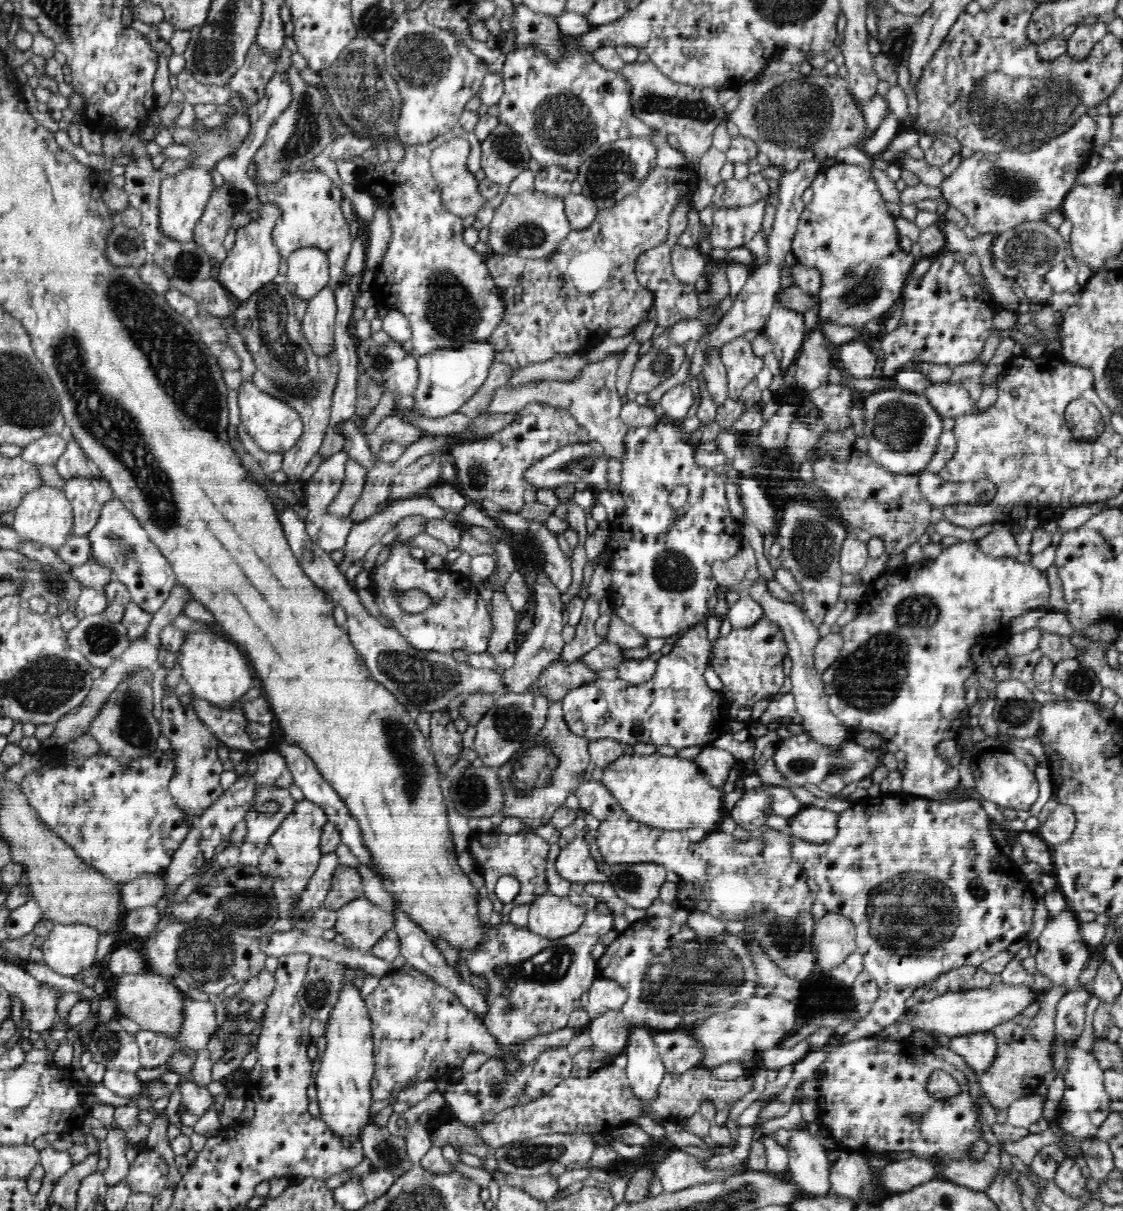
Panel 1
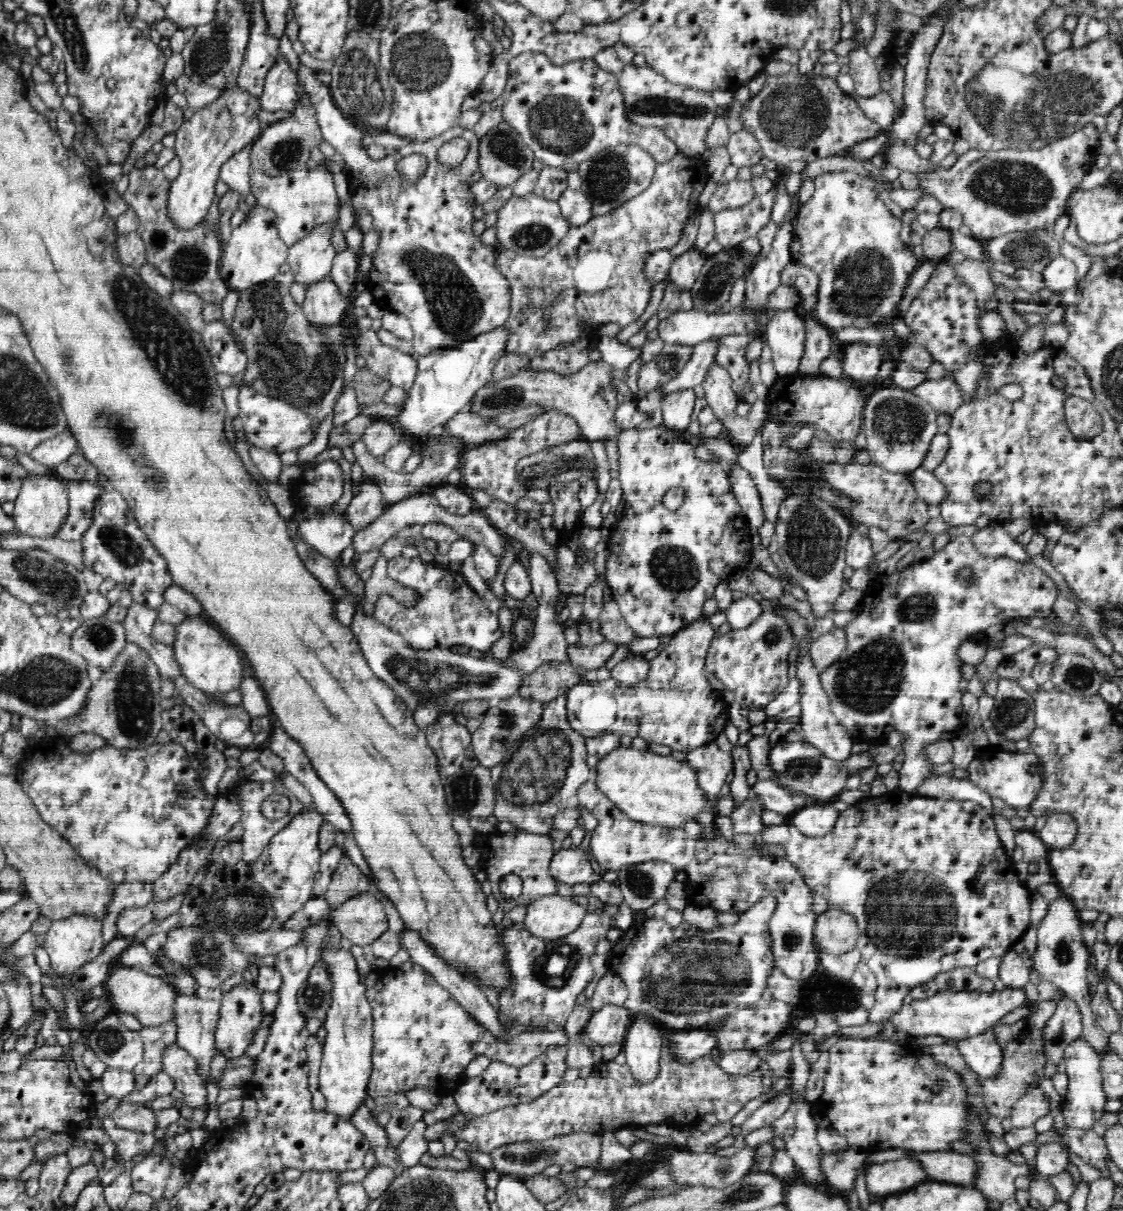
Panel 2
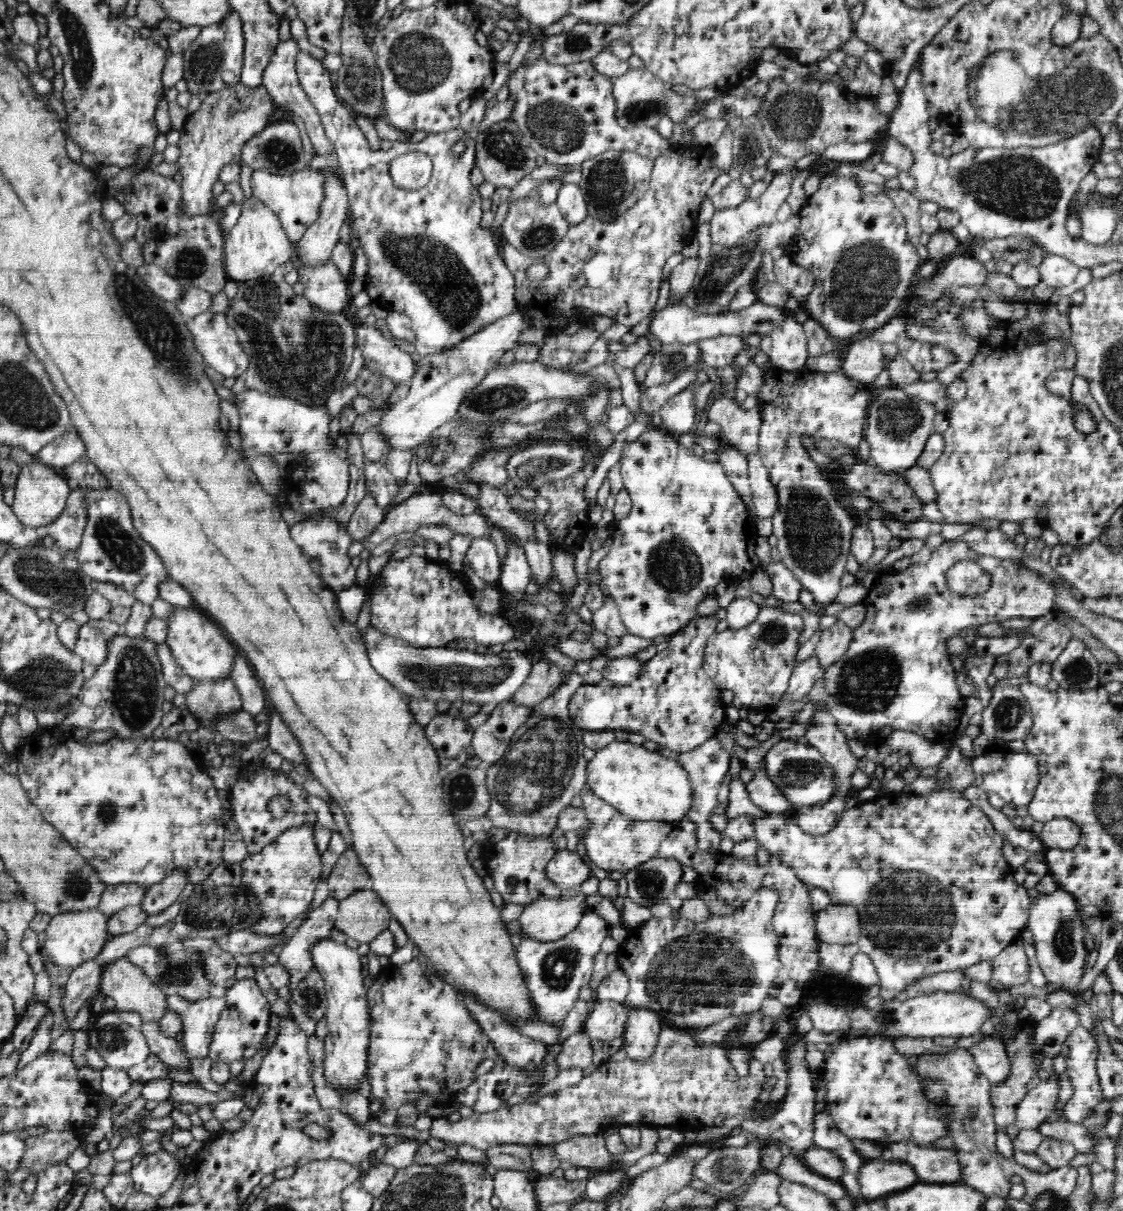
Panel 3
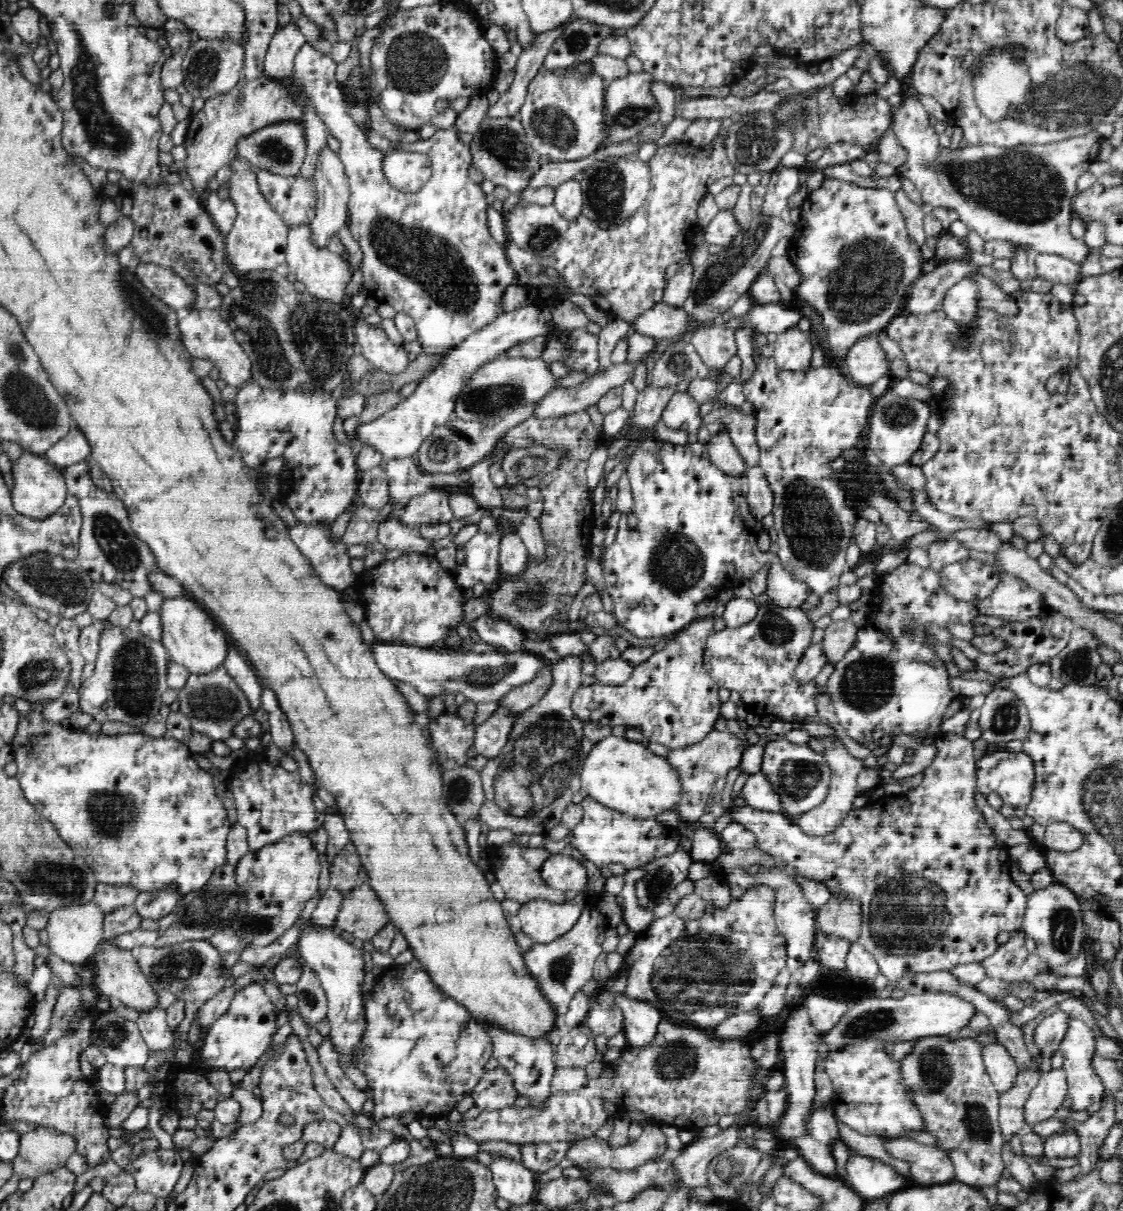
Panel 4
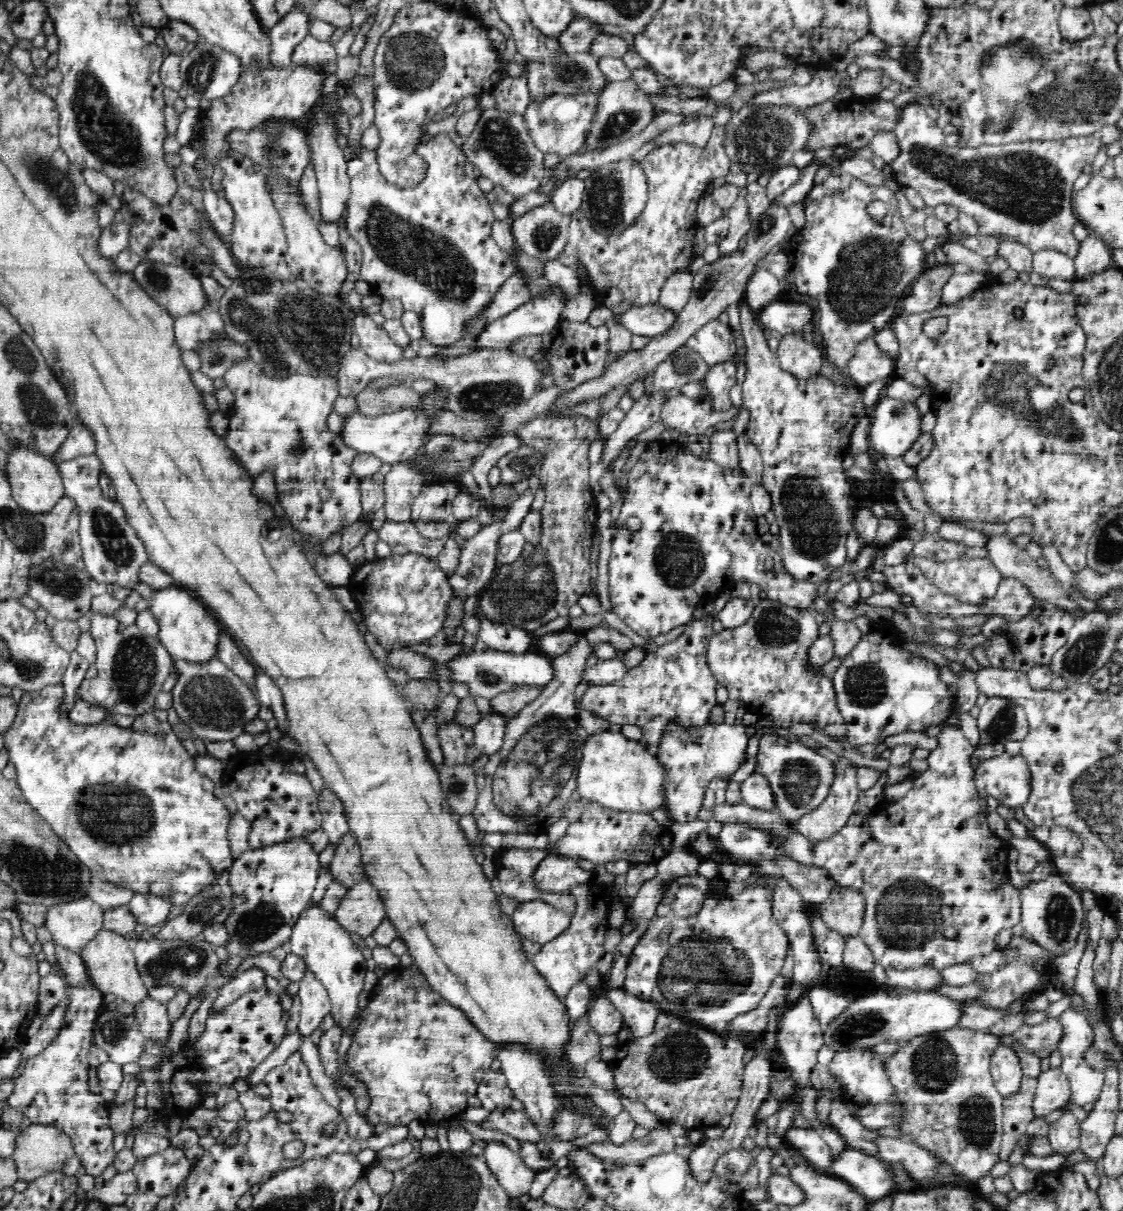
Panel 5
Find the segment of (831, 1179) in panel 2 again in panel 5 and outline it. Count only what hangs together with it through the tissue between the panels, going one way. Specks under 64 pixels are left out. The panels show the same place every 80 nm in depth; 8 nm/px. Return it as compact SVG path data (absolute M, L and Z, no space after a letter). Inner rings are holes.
M791 1126L783 1139L792 1144L793 1149L799 1156L806 1159L812 1169L828 1174L833 1162L833 1155L816 1130Z

